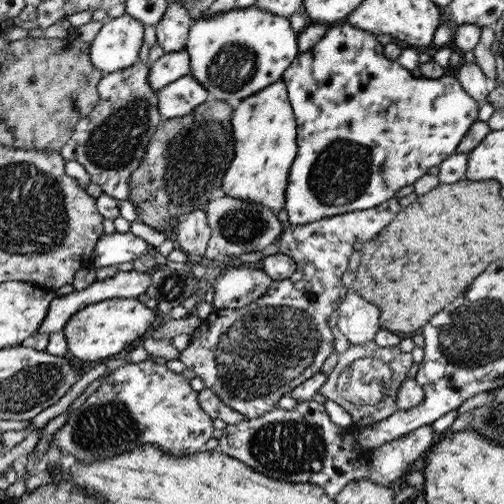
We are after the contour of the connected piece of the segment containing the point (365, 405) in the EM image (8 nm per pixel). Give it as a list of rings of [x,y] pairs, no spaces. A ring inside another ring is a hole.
[[[373,340],[363,345],[350,343],[349,348],[339,354],[338,363],[320,387],[319,394],[326,401],[342,406],[351,414],[353,422],[364,416],[371,416],[374,421],[384,420],[398,411],[397,393],[413,365],[415,363],[412,353],[400,351],[398,345],[383,347]]]

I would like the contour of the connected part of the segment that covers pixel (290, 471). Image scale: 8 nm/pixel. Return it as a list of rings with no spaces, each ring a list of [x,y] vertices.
[[[310,400],[299,402],[292,410],[278,407],[256,419],[244,419],[238,424],[227,425],[222,430],[222,436],[218,439],[218,445],[214,450],[233,456],[252,470],[270,478],[288,483],[318,485],[331,499],[334,499],[346,484],[364,479],[368,474],[371,452],[362,449],[356,443],[352,429],[353,427],[342,428],[336,425],[328,416],[324,404]]]

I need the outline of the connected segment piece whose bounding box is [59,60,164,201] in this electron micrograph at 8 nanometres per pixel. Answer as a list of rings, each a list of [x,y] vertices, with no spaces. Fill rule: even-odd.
[[[138,60],[128,68],[105,74],[98,84],[98,105],[88,113],[87,118],[78,121],[69,142],[59,150],[66,161],[75,160],[80,163],[90,174],[91,182],[100,186],[103,193],[116,201],[129,200],[131,176],[134,170],[145,164],[148,146],[164,120],[158,111],[158,90],[152,89],[148,83],[150,66],[150,63]]]

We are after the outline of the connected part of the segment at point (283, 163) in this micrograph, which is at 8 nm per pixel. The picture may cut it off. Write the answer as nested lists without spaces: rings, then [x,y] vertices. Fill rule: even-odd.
[[[281,80],[262,88],[252,96],[242,99],[234,108],[232,116],[234,144],[234,159],[230,162],[229,169],[223,176],[221,185],[224,195],[239,199],[240,201],[254,202],[270,208],[274,214],[278,214],[285,208],[286,190],[289,184],[289,172],[298,155],[297,146],[297,122],[295,120],[292,105],[288,98],[287,86]]]

